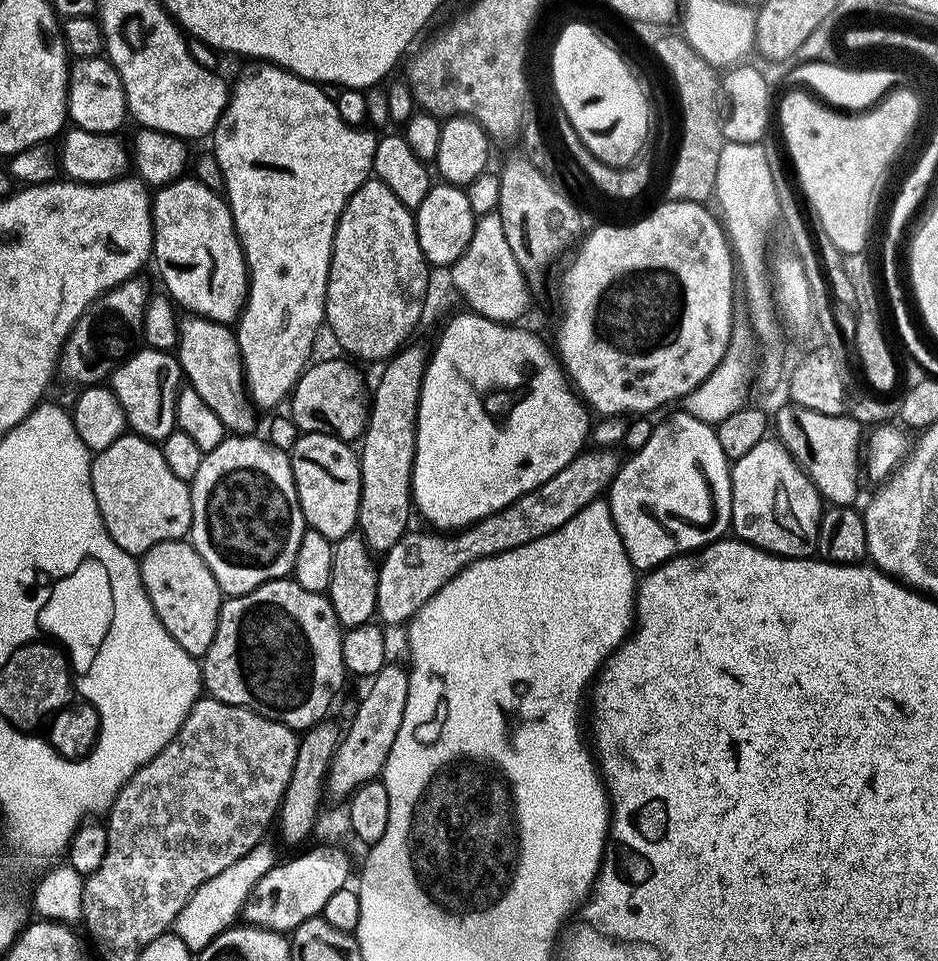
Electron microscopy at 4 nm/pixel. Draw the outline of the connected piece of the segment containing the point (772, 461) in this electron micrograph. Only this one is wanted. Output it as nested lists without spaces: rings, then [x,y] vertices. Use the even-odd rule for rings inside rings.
[[[775,438],[758,442],[754,450],[735,460],[731,470],[731,531],[735,539],[745,540],[774,556],[788,556],[792,560],[815,557],[822,497],[786,446]]]

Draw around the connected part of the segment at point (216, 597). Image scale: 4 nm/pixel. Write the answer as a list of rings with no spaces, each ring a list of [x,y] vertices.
[[[187,539],[158,542],[158,546],[150,546],[150,550],[139,557],[139,562],[142,586],[146,586],[154,614],[158,614],[162,626],[166,626],[166,634],[174,638],[185,657],[203,658],[206,650],[210,650],[210,642],[214,642],[222,603],[222,593],[210,566],[206,566]]]

